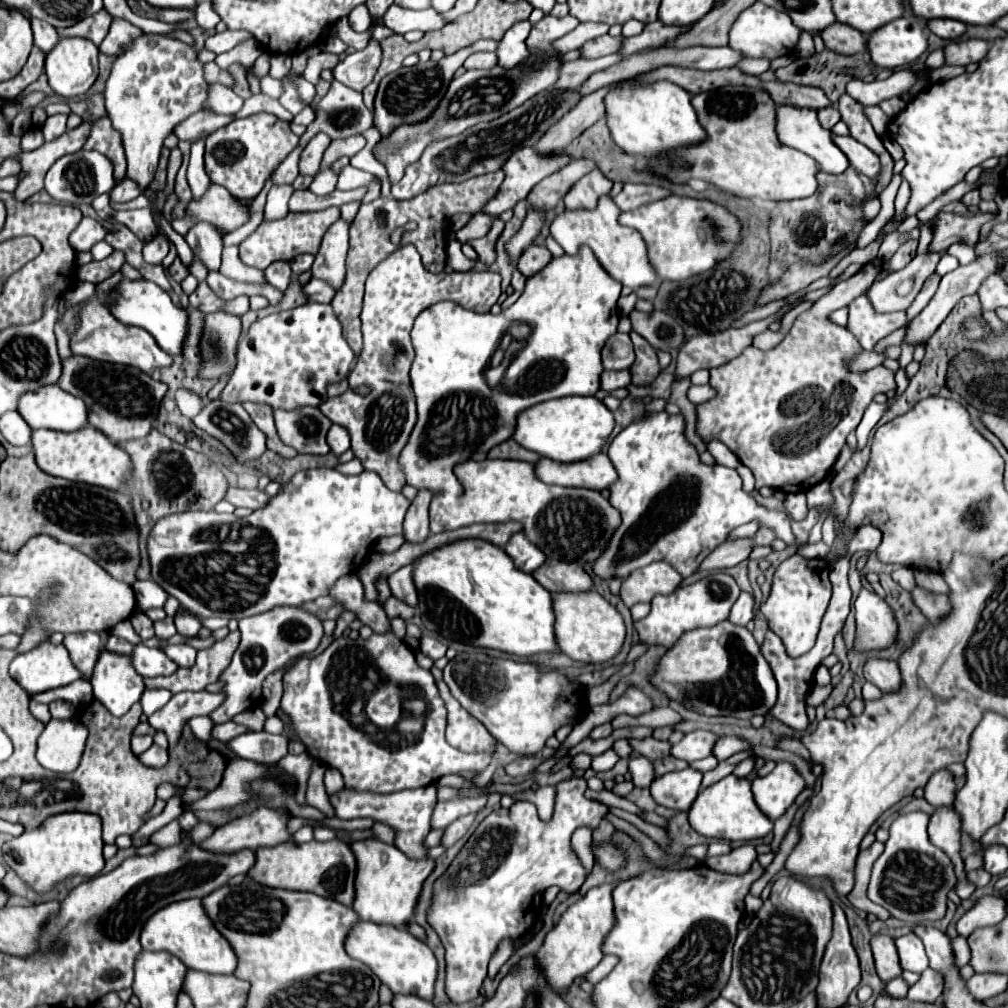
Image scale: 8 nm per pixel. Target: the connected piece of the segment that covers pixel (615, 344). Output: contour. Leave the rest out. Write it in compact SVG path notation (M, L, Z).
M614 333L602 349L604 369L628 369L634 363L634 349L630 335Z

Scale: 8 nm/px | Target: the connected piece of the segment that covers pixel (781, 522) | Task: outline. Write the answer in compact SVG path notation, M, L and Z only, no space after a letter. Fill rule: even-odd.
M664 411L642 417L640 421L626 427L608 447L608 457L618 471L618 479L614 487L610 487L610 505L616 507L622 515L622 523L618 531L606 543L606 551L592 563L592 571L604 579L626 579L632 571L642 569L654 561L670 563L682 577L692 575L702 559L710 555L720 543L726 541L728 533L744 523L758 521L760 527L768 527L774 531L778 539L784 543L794 543L794 535L790 531L790 519L782 511L770 511L758 505L744 489L742 479L736 469L728 469L722 465L702 465L696 449L684 437L684 419L682 415L668 415Z

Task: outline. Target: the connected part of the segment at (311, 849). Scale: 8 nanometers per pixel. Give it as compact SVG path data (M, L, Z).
M338 839L318 843L308 841L296 845L294 841L280 843L278 847L262 847L256 851L256 863L248 871L248 877L266 887L292 889L292 891L310 891L320 897L334 899L352 907L354 901L354 877L356 877L356 861L350 847Z

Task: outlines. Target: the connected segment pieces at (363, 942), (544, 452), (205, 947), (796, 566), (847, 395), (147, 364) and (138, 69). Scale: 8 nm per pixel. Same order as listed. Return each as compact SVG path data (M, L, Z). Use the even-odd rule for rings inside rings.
M358 921L350 929L346 943L346 953L352 959L358 959L366 963L378 979L392 989L392 993L402 995L416 995L420 999L432 999L434 997L434 981L438 973L438 963L430 947L408 933L408 929L402 927L380 927L370 921Z
M560 397L522 411L522 415L518 415L512 439L542 457L572 463L600 453L612 429L614 417L596 397Z
M184 899L162 907L142 925L140 945L146 951L168 951L176 955L188 969L206 971L206 973L224 973L232 975L236 969L236 955L230 943L212 927L200 899Z
M790 555L774 569L770 597L760 605L760 613L768 619L768 627L782 639L790 657L800 657L816 643L820 621L832 597L828 571L830 563L826 559L806 559L802 555Z
M870 261L860 273L854 277L834 285L830 293L820 297L808 311L798 315L788 335L770 351L760 351L756 347L746 347L736 359L710 369L710 387L716 391L712 399L700 403L696 407L696 433L708 445L708 441L722 441L756 477L756 489L772 487L784 493L804 493L812 485L824 481L834 467L840 449L846 443L850 431L854 431L878 393L896 391L894 371L878 365L870 371L852 373L846 367L846 361L858 351L862 351L858 339L830 321L830 313L846 307L856 295L862 295L866 287L874 283L882 261Z
M78 281L76 287L68 293L62 295L68 307L82 305L76 317L76 331L70 335L70 349L74 355L84 355L92 357L98 361L108 361L108 363L122 363L122 365L132 365L138 367L146 373L150 373L156 367L170 367L172 357L158 347L154 337L146 333L140 327L130 327L122 325L108 309L100 303L100 297L96 295L96 287L86 281Z
M142 35L122 53L106 81L106 111L116 131L122 133L128 179L134 179L140 191L146 191L154 179L162 141L188 115L200 111L206 99L206 81L202 77L198 53L178 39L166 35Z

